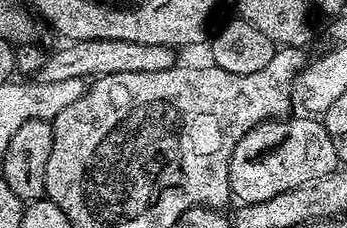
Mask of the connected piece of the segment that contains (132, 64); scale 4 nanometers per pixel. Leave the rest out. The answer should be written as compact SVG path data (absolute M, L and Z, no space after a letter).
M69 41L57 52L46 54L45 64L39 72L40 82L88 80L90 77L115 73L159 73L178 66L178 52L168 45L139 45L139 41Z

